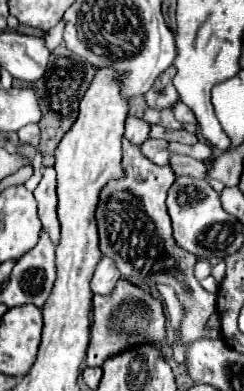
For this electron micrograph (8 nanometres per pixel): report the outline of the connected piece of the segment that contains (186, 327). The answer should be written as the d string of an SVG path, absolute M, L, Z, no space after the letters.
M122 141L122 169L124 175L116 183L106 183L98 207L96 207L96 223L98 223L98 237L100 249L104 255L116 261L122 277L136 279L142 285L154 287L154 281L166 283L174 287L178 301L184 309L184 317L180 321L180 341L172 343L174 359L180 365L186 365L186 349L190 343L198 341L200 337L218 337L222 339L218 329L208 327L208 319L212 311L216 311L216 295L208 293L198 279L194 277L192 269L196 257L188 251L176 247L170 227L170 217L166 211L166 191L174 183L176 175L172 167L158 167L150 159L146 159L138 145L130 141Z

